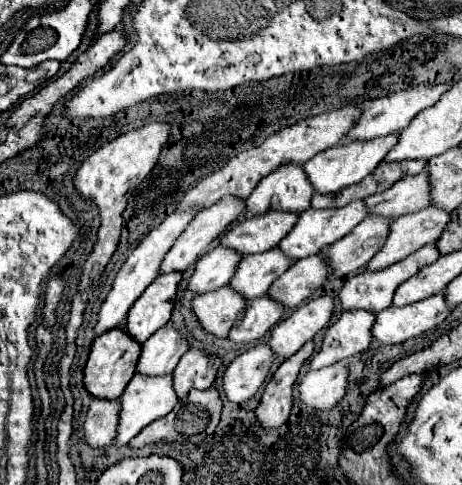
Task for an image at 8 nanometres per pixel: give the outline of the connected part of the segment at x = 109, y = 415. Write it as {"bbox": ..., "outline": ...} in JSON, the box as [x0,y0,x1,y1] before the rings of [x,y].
{"bbox":[84,398,122,448],"outline":[[[94,398],[92,400],[88,414],[86,414],[86,422],[84,422],[86,440],[90,446],[104,448],[114,442],[118,434],[120,410],[122,410],[120,398],[114,398],[114,400]]]}

